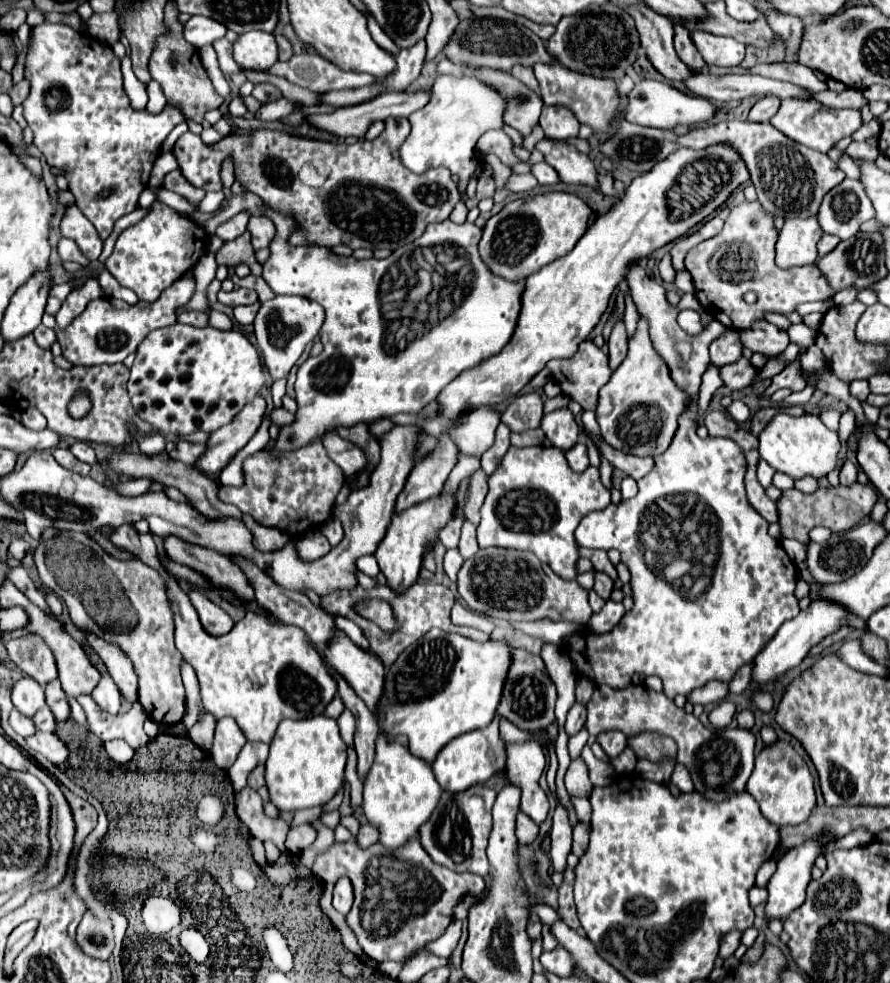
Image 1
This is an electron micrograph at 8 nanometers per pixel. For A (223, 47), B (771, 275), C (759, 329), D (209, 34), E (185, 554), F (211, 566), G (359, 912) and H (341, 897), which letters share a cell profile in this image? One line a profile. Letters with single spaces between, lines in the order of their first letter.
A
B
C
D
E F
G
H

